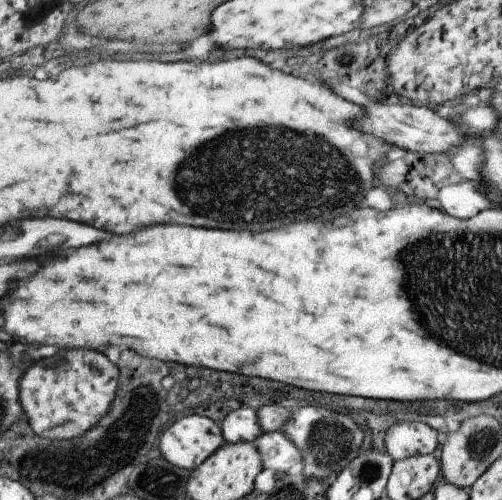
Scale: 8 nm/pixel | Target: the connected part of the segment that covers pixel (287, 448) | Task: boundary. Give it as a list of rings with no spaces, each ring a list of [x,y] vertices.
[[[265,432],[257,445],[264,467],[276,473],[287,474],[295,463],[302,461],[302,451],[284,432]]]

